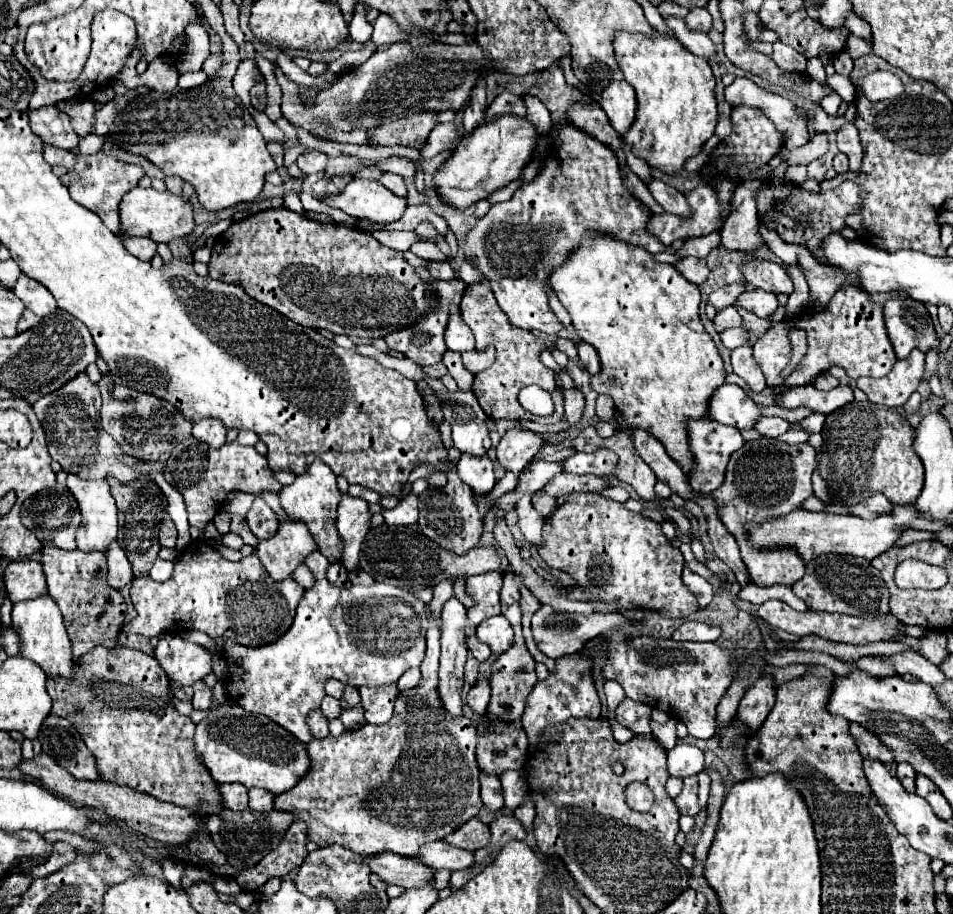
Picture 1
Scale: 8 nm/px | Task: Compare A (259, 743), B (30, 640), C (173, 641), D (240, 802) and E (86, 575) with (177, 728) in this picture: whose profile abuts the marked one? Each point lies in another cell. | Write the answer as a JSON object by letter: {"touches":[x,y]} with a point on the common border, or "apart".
{"A":{"touches":[200,759]},"B":{"touches":[64,677]},"C":{"touches":[162,670]},"D":{"touches":[221,796]},"E":{"touches":[97,646]}}

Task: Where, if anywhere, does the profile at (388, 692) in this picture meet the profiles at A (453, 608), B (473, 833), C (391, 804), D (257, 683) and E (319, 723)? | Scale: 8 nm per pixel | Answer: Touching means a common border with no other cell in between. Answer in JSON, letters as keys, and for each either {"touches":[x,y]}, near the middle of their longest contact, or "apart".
{"A":"apart","B":"apart","C":{"touches":[392,714]},"D":{"touches":[376,686]},"E":"apart"}

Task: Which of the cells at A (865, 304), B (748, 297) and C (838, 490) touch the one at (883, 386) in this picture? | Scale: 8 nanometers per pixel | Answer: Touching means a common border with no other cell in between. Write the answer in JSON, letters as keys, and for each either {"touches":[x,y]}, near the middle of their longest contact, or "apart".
{"A":{"touches":[879,376]},"B":"apart","C":{"touches":[880,405]}}

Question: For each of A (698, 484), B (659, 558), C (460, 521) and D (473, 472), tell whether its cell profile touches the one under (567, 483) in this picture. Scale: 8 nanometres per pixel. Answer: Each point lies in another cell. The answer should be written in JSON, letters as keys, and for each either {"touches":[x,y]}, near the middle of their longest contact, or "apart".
{"A":"apart","B":{"touches":[583,491]},"C":"apart","D":"apart"}

